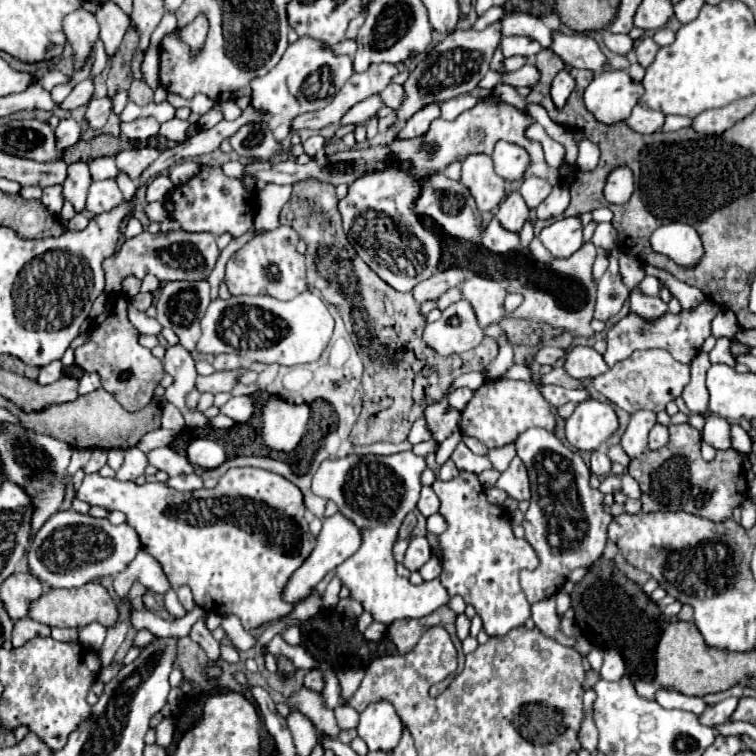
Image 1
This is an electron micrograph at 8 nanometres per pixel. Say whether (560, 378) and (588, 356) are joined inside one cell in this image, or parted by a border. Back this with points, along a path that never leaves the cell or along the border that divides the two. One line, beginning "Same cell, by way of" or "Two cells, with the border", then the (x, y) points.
Two cells, with the border (563, 366), (566, 370), (566, 373), (569, 374), (570, 377), (576, 378), (577, 380), (592, 379)

